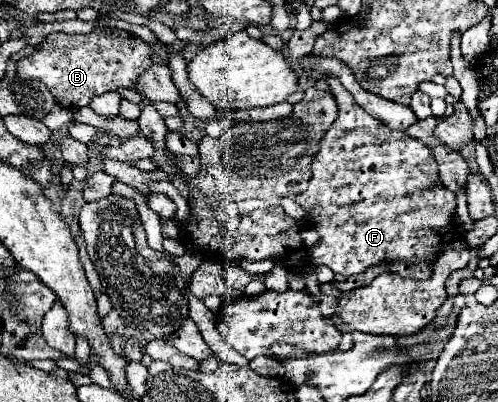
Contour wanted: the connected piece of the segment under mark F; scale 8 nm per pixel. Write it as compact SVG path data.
M333 76L327 80L327 86L333 96L337 96L339 116L323 136L321 150L311 164L313 178L309 180L309 190L303 196L297 196L297 202L313 218L313 226L321 236L321 242L307 250L311 264L323 264L335 274L353 276L381 262L435 262L435 258L439 258L445 250L445 242L431 244L431 224L441 224L441 208L447 208L443 210L443 222L453 220L451 208L455 208L455 194L445 186L435 184L439 172L429 148L419 140L411 140L407 136L399 138L399 132L379 124L373 116L367 116L367 112L355 104L353 96Z

